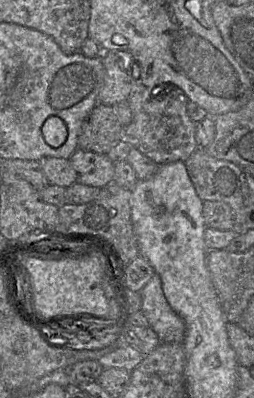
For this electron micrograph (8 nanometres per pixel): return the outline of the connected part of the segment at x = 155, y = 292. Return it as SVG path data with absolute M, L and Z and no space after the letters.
M154 274L139 291L141 312L162 343L182 344L185 335L183 319L171 308L162 289L161 278Z

